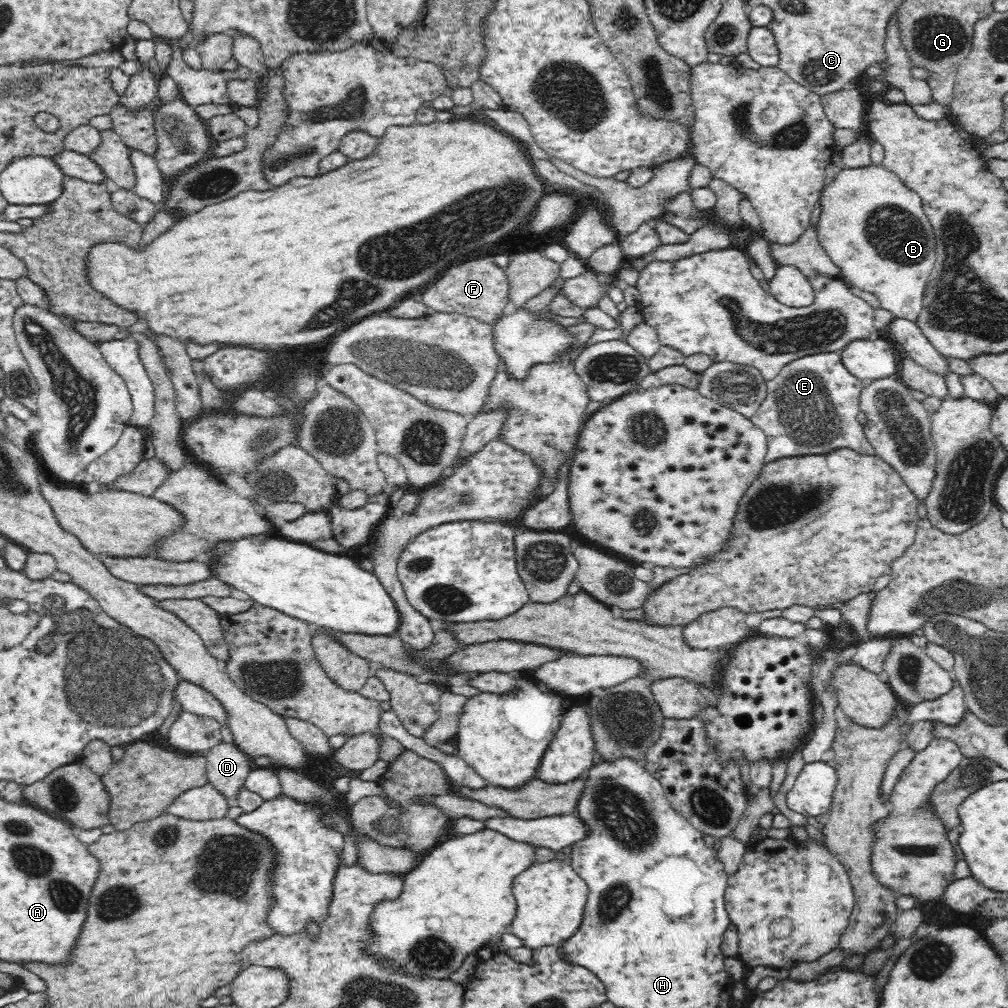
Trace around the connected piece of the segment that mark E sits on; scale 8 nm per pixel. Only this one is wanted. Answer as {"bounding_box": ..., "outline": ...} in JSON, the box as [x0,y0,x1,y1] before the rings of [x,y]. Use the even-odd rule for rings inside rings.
{"bounding_box":[749,352,875,462],"outline":[[[822,352],[788,363],[772,380],[766,381],[766,398],[749,420],[767,436],[765,462],[791,456],[828,454],[839,448],[849,448],[856,452],[875,454],[868,442],[863,426],[858,422],[859,396],[864,382],[856,378],[841,362],[840,352]]]}

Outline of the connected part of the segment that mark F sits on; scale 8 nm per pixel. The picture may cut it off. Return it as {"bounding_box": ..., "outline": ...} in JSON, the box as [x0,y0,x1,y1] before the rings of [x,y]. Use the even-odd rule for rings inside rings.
{"bounding_box":[420,258,509,324],"outline":[[[473,258],[452,265],[438,276],[435,282],[425,286],[420,292],[420,300],[434,312],[460,314],[469,318],[494,324],[506,307],[509,294],[509,283],[504,269],[489,258]]]}

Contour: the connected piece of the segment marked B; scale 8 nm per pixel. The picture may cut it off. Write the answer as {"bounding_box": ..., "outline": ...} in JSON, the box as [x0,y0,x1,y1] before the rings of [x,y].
{"bounding_box":[817,165,934,324],"outline":[[[881,165],[858,168],[845,167],[826,186],[820,197],[821,214],[817,223],[818,240],[826,254],[841,270],[840,277],[852,287],[874,294],[896,318],[904,318],[917,324],[923,308],[923,296],[928,276],[934,268],[934,234],[932,226],[922,210],[922,202],[888,169]]]}

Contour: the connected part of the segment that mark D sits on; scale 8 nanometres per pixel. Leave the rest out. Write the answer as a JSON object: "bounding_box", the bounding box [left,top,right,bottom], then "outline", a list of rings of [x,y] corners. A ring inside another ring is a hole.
{"bounding_box":[205,741,252,805],"outline":[[[223,741],[206,752],[205,757],[207,780],[231,805],[237,805],[238,796],[246,788],[248,774],[252,772],[252,760],[235,744]]]}

